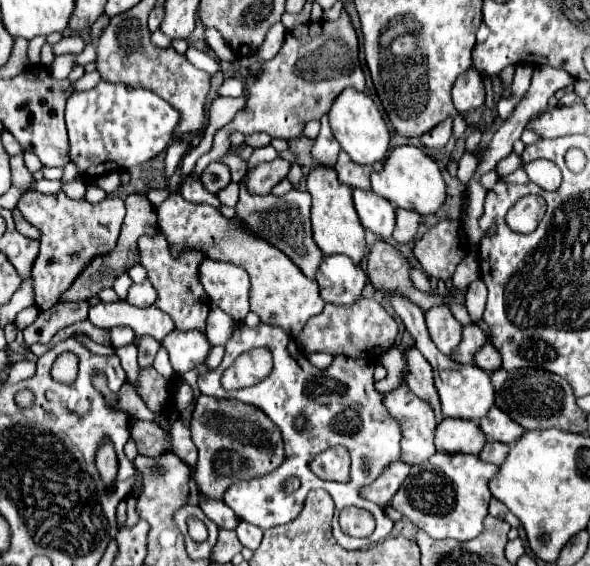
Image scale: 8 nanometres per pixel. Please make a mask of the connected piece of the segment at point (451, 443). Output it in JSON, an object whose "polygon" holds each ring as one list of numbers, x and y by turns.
{"polygon":[[442,419,436,427,436,437,434,437,436,451,478,455,484,443,486,437,482,437,482,431,476,421]]}

